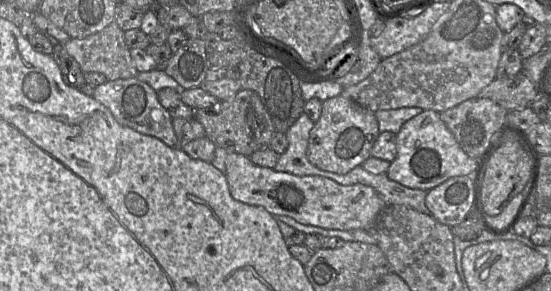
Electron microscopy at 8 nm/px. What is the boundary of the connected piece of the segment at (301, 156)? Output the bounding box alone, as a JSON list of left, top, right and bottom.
[274,113,328,176]

